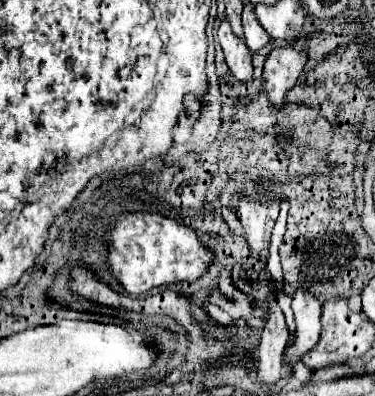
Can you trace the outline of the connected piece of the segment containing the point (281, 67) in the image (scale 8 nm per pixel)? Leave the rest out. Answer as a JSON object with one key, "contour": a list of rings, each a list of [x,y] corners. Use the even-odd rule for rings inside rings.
{"contour":[[[277,48],[265,60],[263,88],[273,106],[283,106],[287,92],[295,86],[307,56],[295,48]]]}

